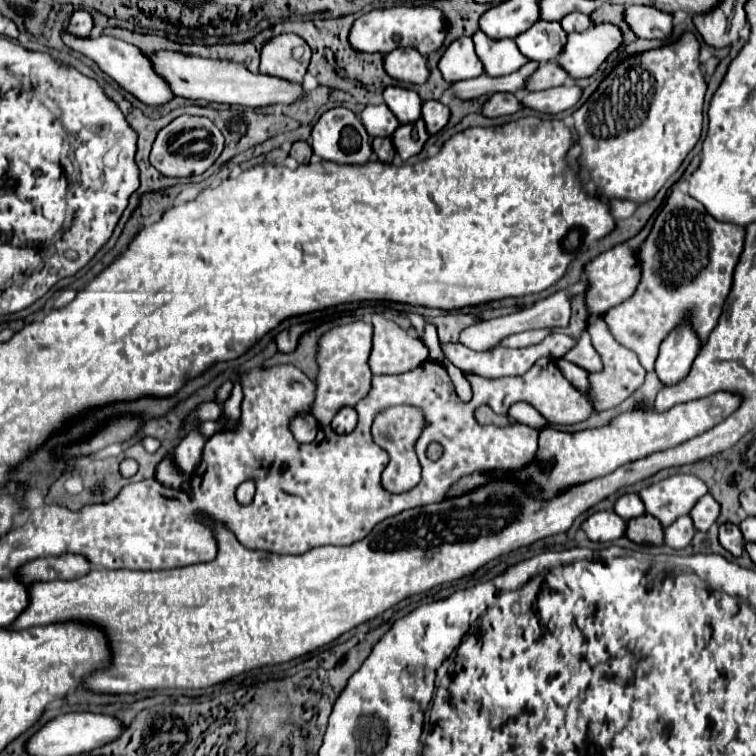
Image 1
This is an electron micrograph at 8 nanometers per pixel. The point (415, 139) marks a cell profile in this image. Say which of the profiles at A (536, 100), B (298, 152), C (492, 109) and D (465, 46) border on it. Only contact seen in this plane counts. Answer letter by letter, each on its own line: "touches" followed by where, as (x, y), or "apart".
A: apart
B: apart
C: apart
D: apart

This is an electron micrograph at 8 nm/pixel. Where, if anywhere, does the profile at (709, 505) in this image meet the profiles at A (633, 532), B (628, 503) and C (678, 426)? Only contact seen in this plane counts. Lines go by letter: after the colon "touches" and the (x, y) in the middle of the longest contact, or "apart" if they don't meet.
A: apart
B: apart
C: apart

